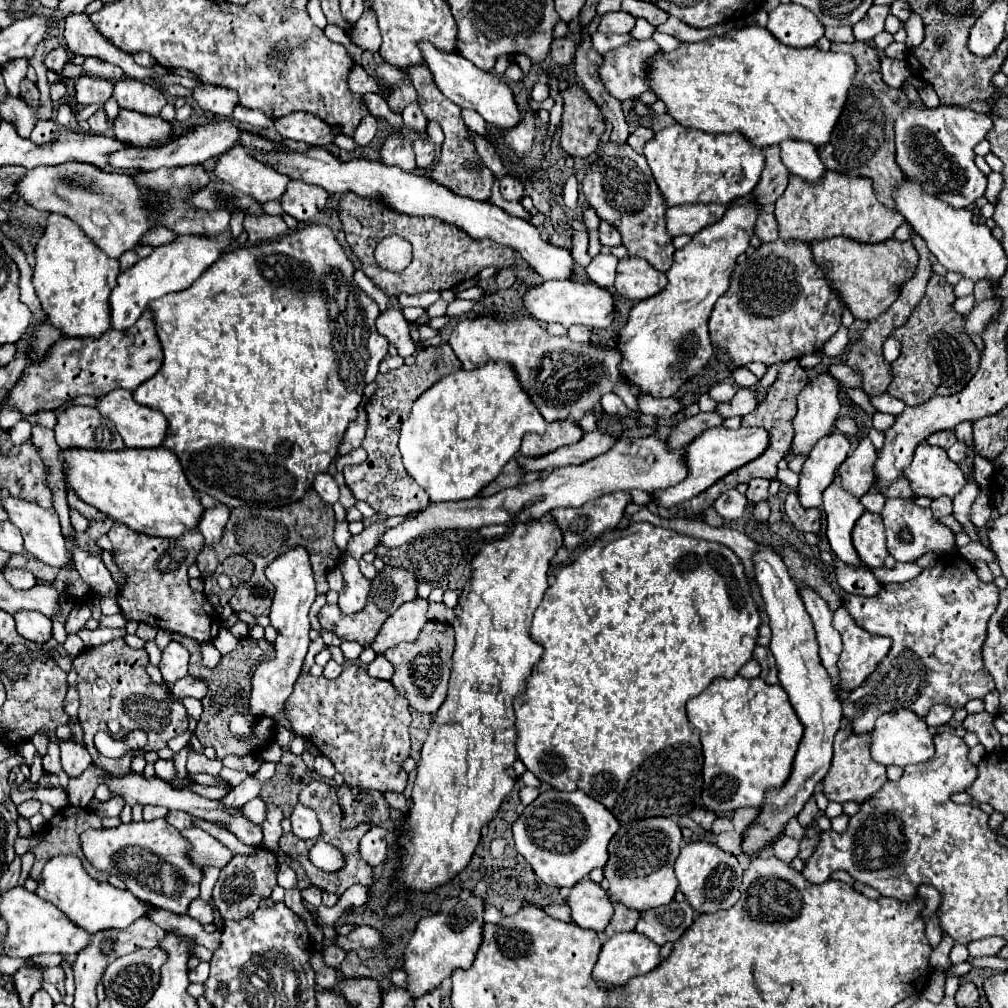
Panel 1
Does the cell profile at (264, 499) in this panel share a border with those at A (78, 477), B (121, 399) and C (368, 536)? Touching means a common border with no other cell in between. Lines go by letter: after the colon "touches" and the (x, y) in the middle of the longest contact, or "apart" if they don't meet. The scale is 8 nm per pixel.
A: touches (181, 468)
B: touches (154, 409)
C: apart

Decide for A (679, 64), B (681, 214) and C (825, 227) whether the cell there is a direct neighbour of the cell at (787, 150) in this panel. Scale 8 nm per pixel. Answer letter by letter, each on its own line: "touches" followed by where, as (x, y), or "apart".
A: touches (799, 139)
B: apart
C: touches (806, 179)

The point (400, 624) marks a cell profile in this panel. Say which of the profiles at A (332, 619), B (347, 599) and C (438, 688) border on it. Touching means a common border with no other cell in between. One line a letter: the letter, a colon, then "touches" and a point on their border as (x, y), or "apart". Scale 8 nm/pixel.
A: touches (390, 615)
B: apart
C: touches (399, 643)

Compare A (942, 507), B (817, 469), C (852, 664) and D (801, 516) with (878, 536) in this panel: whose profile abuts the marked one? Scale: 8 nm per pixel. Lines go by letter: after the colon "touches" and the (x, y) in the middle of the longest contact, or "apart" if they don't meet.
A: apart
B: apart
C: apart
D: apart

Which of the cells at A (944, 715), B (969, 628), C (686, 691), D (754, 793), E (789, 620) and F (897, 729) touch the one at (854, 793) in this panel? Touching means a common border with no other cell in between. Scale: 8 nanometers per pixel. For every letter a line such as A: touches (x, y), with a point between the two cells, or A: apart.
A: apart
B: touches (853, 728)
C: apart
D: apart
E: touches (832, 752)
F: touches (871, 755)

